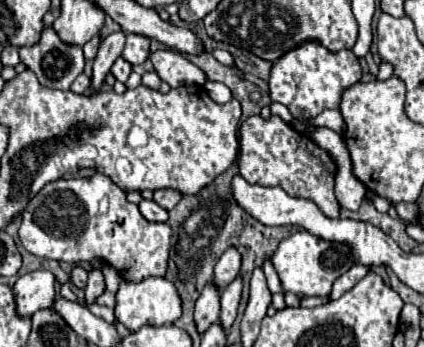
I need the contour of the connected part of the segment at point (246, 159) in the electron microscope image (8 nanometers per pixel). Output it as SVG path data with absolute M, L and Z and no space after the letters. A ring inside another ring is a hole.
M261 115L245 119L239 127L239 135L241 135L241 149L237 165L239 173L243 177L249 177L249 183L259 183L265 187L279 185L293 197L313 201L323 211L323 215L329 215L331 219L339 217L339 203L333 193L337 165L325 149L313 143L309 135L295 131L289 123L285 123L277 115L271 115L269 119L263 119Z

